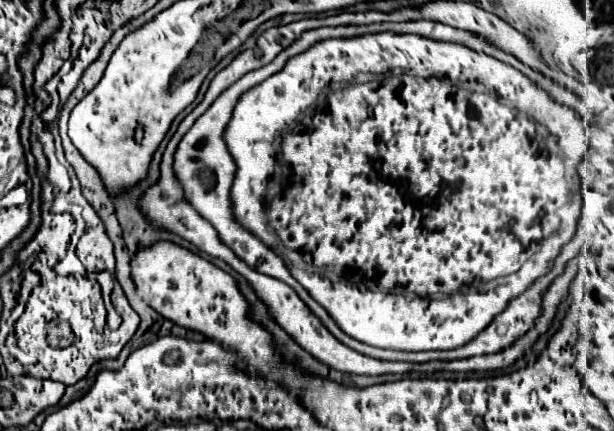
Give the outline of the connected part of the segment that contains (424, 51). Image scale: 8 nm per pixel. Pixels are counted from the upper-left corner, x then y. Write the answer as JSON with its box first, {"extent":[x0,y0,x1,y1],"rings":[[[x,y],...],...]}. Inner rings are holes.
{"extent":[225,32,588,352],"rings":[[[383,32],[383,34],[369,34],[369,36],[361,36],[361,38],[353,38],[353,40],[323,40],[323,42],[317,42],[317,44],[315,44],[315,46],[311,46],[311,48],[309,48],[309,50],[307,50],[307,52],[303,52],[303,54],[301,54],[301,56],[295,56],[295,58],[291,58],[291,60],[289,60],[289,62],[287,62],[287,64],[285,64],[285,68],[283,68],[283,70],[281,70],[281,72],[277,72],[277,74],[275,74],[275,76],[271,76],[271,78],[269,78],[269,80],[265,80],[265,82],[263,82],[263,84],[261,84],[261,86],[257,86],[257,88],[253,88],[253,92],[245,92],[245,96],[241,96],[241,98],[239,98],[239,102],[237,102],[237,108],[235,108],[235,112],[233,112],[233,120],[231,120],[231,122],[229,122],[229,128],[227,128],[227,132],[225,132],[225,142],[227,142],[227,148],[229,148],[229,152],[231,152],[231,156],[233,156],[233,158],[235,158],[235,164],[237,164],[237,176],[235,176],[235,182],[233,182],[233,188],[231,188],[231,196],[233,196],[233,204],[235,204],[235,210],[237,210],[237,218],[239,218],[239,220],[241,220],[241,224],[245,224],[245,228],[249,228],[249,230],[251,230],[251,232],[255,232],[255,234],[257,234],[257,236],[261,236],[261,240],[265,240],[265,244],[269,244],[269,246],[271,246],[271,248],[275,248],[275,250],[277,250],[277,252],[279,252],[279,254],[281,254],[281,258],[283,258],[283,260],[285,260],[285,262],[287,262],[287,266],[289,266],[289,268],[295,268],[295,272],[291,272],[291,274],[293,274],[293,276],[295,276],[295,278],[297,278],[297,280],[299,280],[299,282],[301,282],[301,284],[303,284],[303,286],[305,286],[305,288],[307,288],[307,280],[325,280],[325,272],[327,272],[327,274],[329,274],[329,276],[331,276],[331,278],[333,278],[333,280],[329,280],[329,288],[307,288],[307,290],[327,290],[327,292],[329,292],[329,298],[327,298],[327,292],[309,292],[309,294],[311,294],[311,296],[313,296],[313,298],[315,298],[315,300],[317,300],[317,302],[321,302],[321,304],[323,304],[323,306],[325,306],[325,308],[327,308],[327,312],[329,312],[329,314],[331,314],[331,316],[333,316],[333,318],[335,318],[335,320],[337,320],[337,324],[339,324],[339,326],[341,326],[341,328],[343,328],[343,330],[345,330],[345,332],[347,332],[347,334],[349,334],[349,336],[353,336],[353,338],[357,338],[357,340],[361,340],[361,342],[365,342],[365,344],[373,344],[373,346],[379,346],[379,348],[393,348],[393,350],[411,350],[411,352],[413,352],[413,350],[417,350],[417,352],[419,352],[419,350],[449,350],[449,348],[457,348],[457,346],[461,346],[461,344],[467,344],[467,342],[469,342],[469,340],[471,340],[471,338],[475,338],[475,336],[477,336],[477,334],[479,334],[479,332],[481,332],[481,330],[483,330],[483,328],[485,328],[485,326],[487,326],[487,324],[489,324],[489,320],[493,320],[493,318],[495,318],[495,316],[497,316],[497,314],[499,314],[499,312],[501,312],[501,308],[505,308],[505,304],[507,304],[507,302],[509,302],[509,296],[519,296],[519,294],[521,294],[521,292],[523,292],[523,290],[525,290],[525,284],[531,284],[531,280],[535,280],[535,278],[539,278],[539,276],[543,276],[543,274],[545,274],[545,272],[547,272],[547,270],[549,270],[549,262],[551,262],[551,258],[553,258],[553,256],[557,256],[557,252],[559,252],[559,250],[560,250],[560,249],[561,249],[561,246],[563,246],[563,245],[564,245],[564,244],[565,244],[565,243],[567,243],[567,242],[569,242],[569,240],[571,240],[571,238],[573,238],[573,236],[574,236],[574,234],[575,234],[575,231],[576,231],[576,227],[577,227],[577,222],[578,222],[578,219],[579,219],[579,217],[580,217],[580,208],[581,208],[581,199],[580,199],[580,197],[579,197],[579,200],[578,200],[578,201],[574,201],[574,202],[572,202],[572,204],[568,204],[568,205],[566,205],[566,206],[564,206],[564,207],[563,207],[563,208],[560,208],[560,209],[558,209],[558,210],[557,210],[557,208],[559,208],[559,206],[563,206],[563,204],[565,204],[565,202],[568,202],[568,201],[570,201],[570,200],[571,200],[571,199],[572,199],[572,197],[573,197],[573,195],[572,195],[572,192],[571,192],[571,190],[570,190],[570,187],[571,187],[571,184],[572,184],[572,181],[578,181],[578,177],[577,177],[577,171],[576,171],[576,168],[577,168],[577,164],[578,164],[578,163],[579,163],[579,161],[580,161],[580,160],[581,160],[581,159],[582,159],[582,158],[583,158],[583,157],[584,157],[584,155],[586,155],[586,152],[587,152],[587,149],[588,149],[588,147],[587,147],[587,135],[586,135],[586,132],[587,132],[587,124],[586,124],[586,123],[585,123],[585,122],[583,122],[583,121],[582,121],[582,120],[581,120],[581,119],[580,119],[580,118],[579,118],[579,116],[578,116],[578,115],[577,115],[577,114],[576,114],[576,112],[575,112],[575,111],[574,111],[574,110],[573,110],[573,109],[571,109],[571,108],[570,108],[570,107],[567,107],[567,106],[564,106],[564,105],[560,105],[560,104],[558,104],[558,103],[556,103],[556,102],[551,102],[551,98],[549,98],[549,95],[548,95],[548,94],[547,94],[547,93],[546,93],[546,92],[545,92],[545,91],[544,91],[544,90],[541,90],[541,89],[540,89],[540,88],[539,88],[539,87],[538,87],[538,86],[537,86],[537,85],[535,85],[535,83],[534,83],[534,82],[532,82],[532,81],[531,81],[531,80],[527,80],[527,78],[525,78],[525,76],[523,76],[523,74],[519,74],[519,72],[517,72],[517,70],[513,70],[513,68],[511,68],[511,66],[507,66],[507,64],[503,64],[503,62],[497,62],[497,60],[493,60],[493,58],[489,58],[489,56],[485,56],[485,54],[479,54],[479,52],[473,52],[473,50],[469,50],[469,48],[465,48],[465,46],[461,46],[461,44],[437,44],[437,42],[433,42],[433,40],[425,40],[425,38],[419,38],[419,36],[413,36],[413,34],[409,34],[409,36],[401,36],[401,34],[393,34],[393,32]],[[359,72],[365,72],[365,74],[373,74],[373,76],[377,76],[377,78],[373,78],[373,80],[369,80],[369,84],[361,84],[361,82],[355,82],[355,78],[357,78],[357,76],[359,76]],[[323,94],[325,94],[325,102],[323,102],[323,104],[321,104],[321,108],[317,108],[317,104],[319,104],[319,96],[323,96]],[[285,132],[287,132],[287,136],[285,136],[285,140],[283,140],[283,142],[281,142],[281,154],[283,154],[283,162],[285,162],[285,164],[287,164],[287,168],[289,168],[289,182],[287,182],[287,184],[285,184],[285,188],[283,188],[283,192],[277,192],[277,196],[271,196],[271,200],[269,200],[269,210],[267,210],[267,208],[265,208],[265,200],[267,200],[267,184],[269,184],[269,180],[271,180],[271,176],[273,176],[273,174],[275,174],[275,154],[277,154],[277,148],[275,148],[275,146],[273,146],[273,144],[275,144],[275,140],[279,140],[279,138],[281,138],[281,136],[283,136],[283,134],[285,134]],[[555,210],[557,210],[557,211],[556,211],[556,213],[557,213],[557,214],[558,214],[558,216],[559,216],[559,217],[561,217],[561,220],[562,220],[562,224],[561,224],[561,227],[560,227],[560,229],[559,229],[559,231],[558,231],[558,229],[557,229],[557,228],[555,228],[555,227],[553,227],[553,225],[554,225],[554,224],[555,224],[555,223],[554,223],[554,222],[553,222],[553,221],[543,221],[543,220],[542,220],[542,216],[544,216],[544,215],[546,215],[546,214],[547,214],[547,213],[549,213],[549,212],[555,212]],[[279,238],[281,238],[281,240],[283,240],[283,244],[285,244],[285,246],[287,246],[287,248],[297,248],[297,250],[299,250],[299,252],[301,252],[301,254],[303,254],[303,260],[305,260],[305,264],[309,264],[309,266],[313,266],[313,270],[315,270],[315,268],[317,268],[317,270],[315,270],[315,272],[311,272],[311,270],[301,270],[301,268],[297,268],[297,264],[295,264],[295,260],[293,260],[293,258],[291,258],[291,250],[287,250],[287,248],[283,248],[283,244],[281,244],[281,240],[279,240]],[[345,282],[353,282],[353,284],[359,284],[359,286],[365,286],[365,288],[373,288],[373,286],[379,286],[379,288],[377,288],[377,294],[375,294],[375,298],[361,298],[361,296],[353,296],[353,292],[351,292],[351,284],[345,284]],[[437,292],[445,292],[445,294],[449,294],[449,296],[445,296],[445,298],[439,298],[439,299],[434,299],[434,298],[431,298],[431,296],[433,296],[433,294],[437,294]]]}

